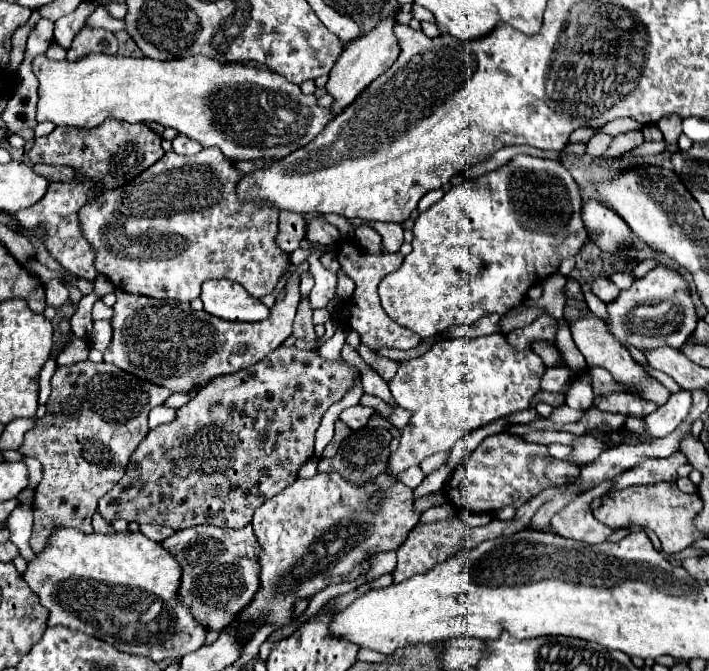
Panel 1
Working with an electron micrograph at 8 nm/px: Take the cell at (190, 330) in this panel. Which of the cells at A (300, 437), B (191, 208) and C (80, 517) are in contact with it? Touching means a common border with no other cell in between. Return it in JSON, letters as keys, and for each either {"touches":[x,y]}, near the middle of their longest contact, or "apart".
{"A":{"touches":[239,370]},"B":{"touches":[153,296]},"C":{"touches":[137,377]}}

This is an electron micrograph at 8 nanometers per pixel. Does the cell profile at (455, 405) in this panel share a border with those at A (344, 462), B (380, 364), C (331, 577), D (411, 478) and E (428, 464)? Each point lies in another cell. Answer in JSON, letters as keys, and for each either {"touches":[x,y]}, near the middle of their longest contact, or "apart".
{"A":{"touches":[387,463]},"B":{"touches":[395,372]},"C":{"touches":[390,477]},"D":{"touches":[407,468]},"E":{"touches":[433,454]}}

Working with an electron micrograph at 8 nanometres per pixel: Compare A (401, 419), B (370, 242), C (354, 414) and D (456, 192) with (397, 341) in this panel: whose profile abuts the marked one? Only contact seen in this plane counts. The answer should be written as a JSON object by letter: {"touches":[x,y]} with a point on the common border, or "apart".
{"A":"apart","B":{"touches":[366,250]},"C":"apart","D":{"touches":[385,310]}}

